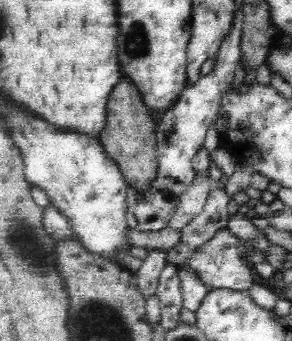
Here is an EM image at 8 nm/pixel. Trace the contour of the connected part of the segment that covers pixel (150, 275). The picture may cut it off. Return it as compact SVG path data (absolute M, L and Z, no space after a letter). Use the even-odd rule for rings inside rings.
M166 250L149 251L142 260L138 271L134 273L139 292L146 298L148 295L156 293L160 274L163 274L166 268L168 268Z

